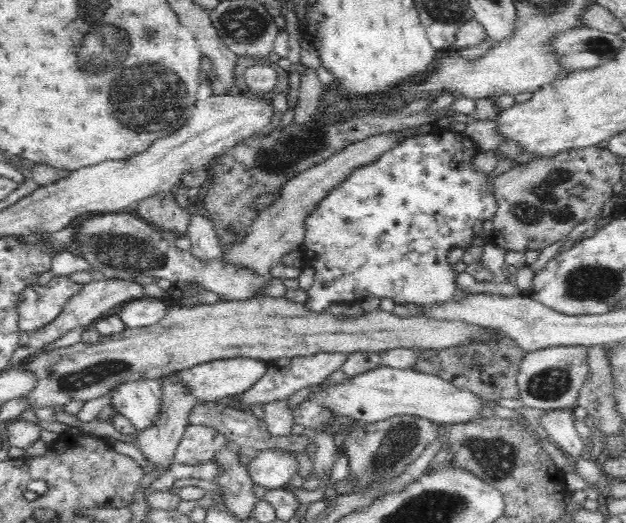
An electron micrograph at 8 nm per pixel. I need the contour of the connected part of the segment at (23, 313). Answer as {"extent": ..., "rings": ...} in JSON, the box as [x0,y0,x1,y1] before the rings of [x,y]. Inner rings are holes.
{"extent":[20,277,83,331],"rings":[[[53,277],[52,280],[46,285],[32,285],[29,289],[26,289],[22,295],[22,303],[20,303],[20,329],[22,331],[32,331],[34,328],[41,325],[50,323],[53,319],[56,319],[57,315],[60,315],[63,305],[74,295],[80,293],[83,288],[82,284],[77,284],[68,277]]]}

